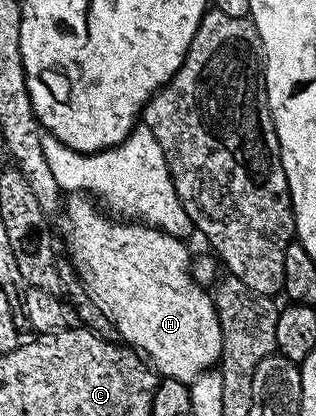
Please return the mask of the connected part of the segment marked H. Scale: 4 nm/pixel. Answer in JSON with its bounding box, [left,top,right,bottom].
[65,193,222,385]

